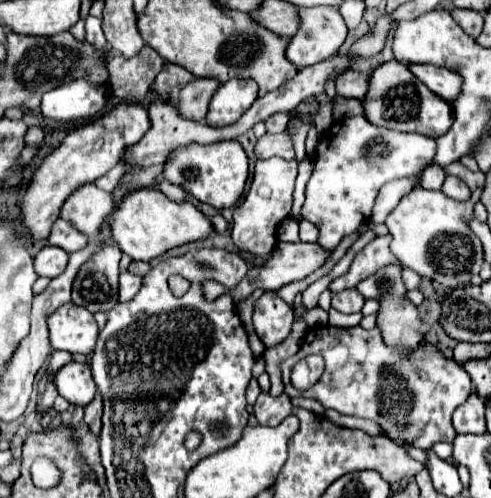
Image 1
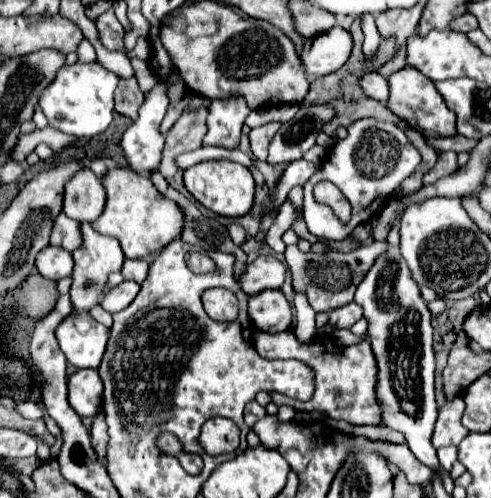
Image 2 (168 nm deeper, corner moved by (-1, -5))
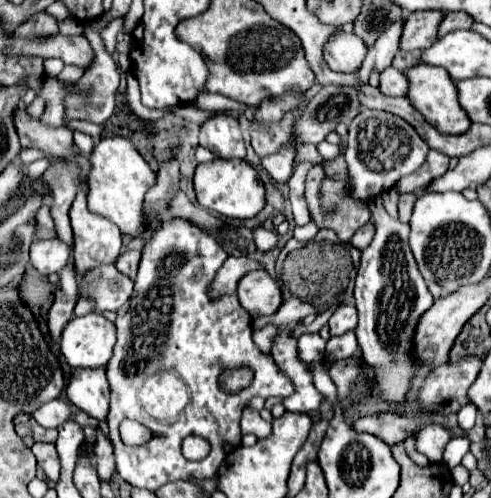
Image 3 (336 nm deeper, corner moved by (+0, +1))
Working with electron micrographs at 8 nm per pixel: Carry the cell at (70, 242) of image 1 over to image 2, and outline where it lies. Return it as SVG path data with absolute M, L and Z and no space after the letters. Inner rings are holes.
M60 213L54 221L54 227L52 227L52 235L50 235L50 243L52 245L58 245L58 247L64 247L66 251L74 251L80 247L82 243L82 233L78 231L80 223L66 217L64 213Z

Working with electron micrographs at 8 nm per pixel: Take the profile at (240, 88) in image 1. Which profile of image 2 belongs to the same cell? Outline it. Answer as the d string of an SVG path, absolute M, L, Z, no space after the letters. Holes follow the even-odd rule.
M216 99L208 107L206 119L206 145L216 145L224 149L236 149L240 145L242 125L250 109L242 99Z

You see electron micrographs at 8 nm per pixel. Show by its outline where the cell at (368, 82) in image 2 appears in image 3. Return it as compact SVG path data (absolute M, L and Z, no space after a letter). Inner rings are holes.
M395 67L381 71L381 79L379 79L381 93L385 93L389 97L401 97L407 93L407 85L409 85L409 81L407 81L405 73L397 71Z

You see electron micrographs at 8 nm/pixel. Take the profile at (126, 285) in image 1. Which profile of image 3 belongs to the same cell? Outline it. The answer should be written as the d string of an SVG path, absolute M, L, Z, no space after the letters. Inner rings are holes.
M99 265L99 267L91 269L87 275L81 277L81 293L95 299L99 313L101 311L117 311L123 303L129 301L129 297L133 295L133 287L135 287L133 279L119 273L115 269L115 265Z

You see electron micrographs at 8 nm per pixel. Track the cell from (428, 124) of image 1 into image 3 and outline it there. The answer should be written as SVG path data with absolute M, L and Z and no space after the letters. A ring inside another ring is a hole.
M419 63L415 67L411 67L409 71L405 71L405 75L409 77L409 91L407 97L411 101L413 107L419 109L419 113L441 133L449 133L449 135L459 135L465 133L471 125L469 117L465 115L465 111L461 109L459 101L457 101L457 89L449 77L449 73L443 67L431 67L425 63Z

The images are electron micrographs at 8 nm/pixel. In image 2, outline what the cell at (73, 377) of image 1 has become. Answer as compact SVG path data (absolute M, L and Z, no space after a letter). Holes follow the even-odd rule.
M78 369L68 377L68 403L80 417L94 417L102 409L102 379L98 371Z

